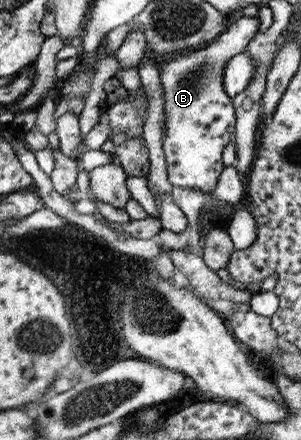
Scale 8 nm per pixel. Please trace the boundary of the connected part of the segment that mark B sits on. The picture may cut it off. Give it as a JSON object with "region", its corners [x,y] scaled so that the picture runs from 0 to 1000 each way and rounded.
{"region":[[[794,39],[774,59],[748,64],[714,91],[684,98],[648,116],[615,116],[581,127],[542,134],[525,150],[528,184],[542,202],[542,311],[535,311],[545,366],[555,384],[555,407],[571,423],[654,427],[661,432],[708,430],[728,391],[741,384],[734,345],[741,332],[777,305],[781,248],[771,223],[734,200],[741,150],[761,130],[811,118],[821,95],[850,80],[860,45],[847,39]]]}

